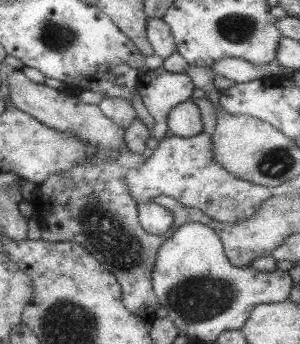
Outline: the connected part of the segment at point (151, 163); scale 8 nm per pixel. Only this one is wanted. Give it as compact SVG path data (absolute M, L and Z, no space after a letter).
M204 131L201 134L194 135L194 137L191 138L178 136L164 137L164 139L160 140L159 146L156 148L156 150L147 153L146 162L144 162L140 167L135 167L134 169L131 169L126 174L125 180L126 183L128 184L128 189L130 190L131 196L135 199L138 205L139 222L141 223L141 226L146 231L154 235L162 235L163 233L166 233L170 229L170 226L173 224L173 213L166 207L164 207L164 205L152 200L156 197L166 196L170 199L171 198L177 199L182 205L202 210L208 217L214 219L214 221L232 224L232 223L240 223L241 221L246 221L247 219L250 219L257 211L261 210L262 204L266 201L266 199L268 199L270 196L273 195L271 188L261 186L258 185L257 183L252 183L246 181L245 179L236 177L234 174L231 174L222 164L219 164L214 156L214 153L212 153L211 135Z

